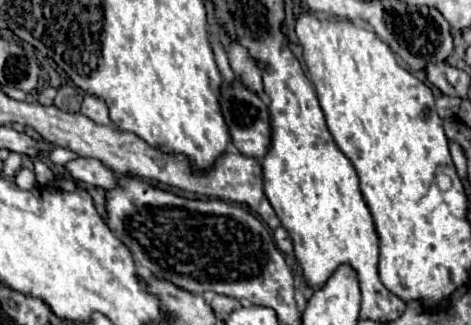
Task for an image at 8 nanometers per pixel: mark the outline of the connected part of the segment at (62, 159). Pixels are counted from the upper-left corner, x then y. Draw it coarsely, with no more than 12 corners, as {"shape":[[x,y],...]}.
{"shape":[[48,146],[46,160],[62,168],[76,154],[66,148]]}

